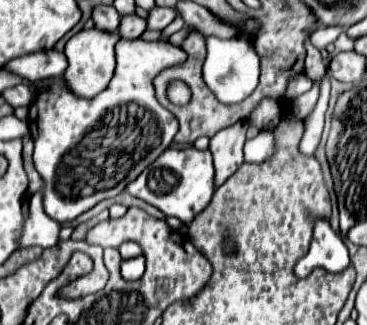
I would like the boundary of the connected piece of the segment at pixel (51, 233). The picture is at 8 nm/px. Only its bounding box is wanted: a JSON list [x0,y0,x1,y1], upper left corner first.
[20,192,60,248]

